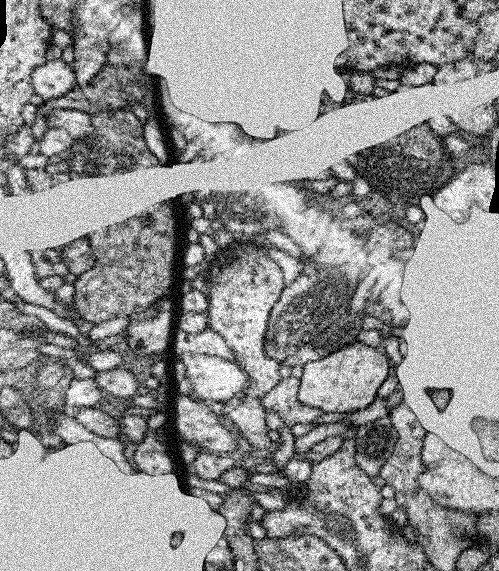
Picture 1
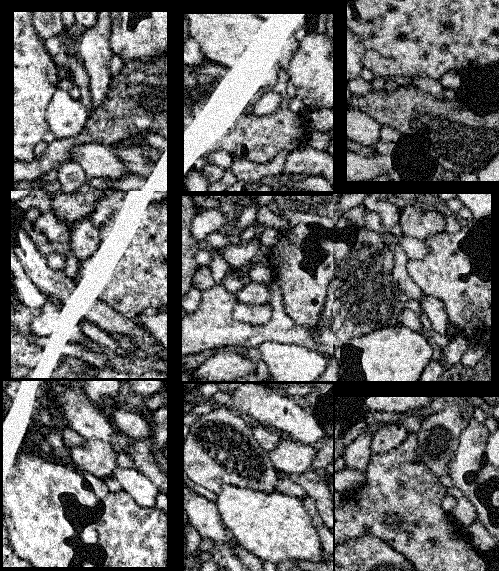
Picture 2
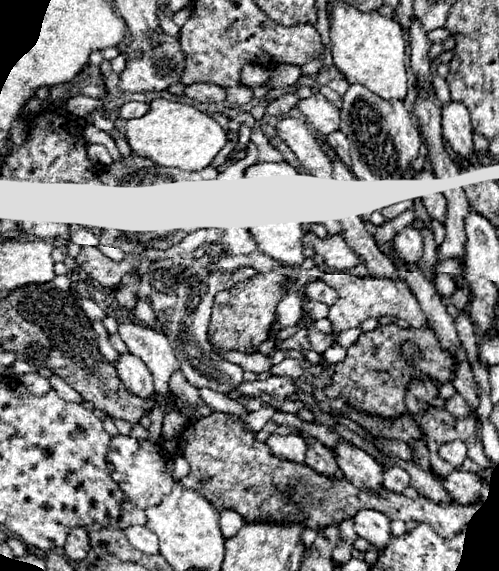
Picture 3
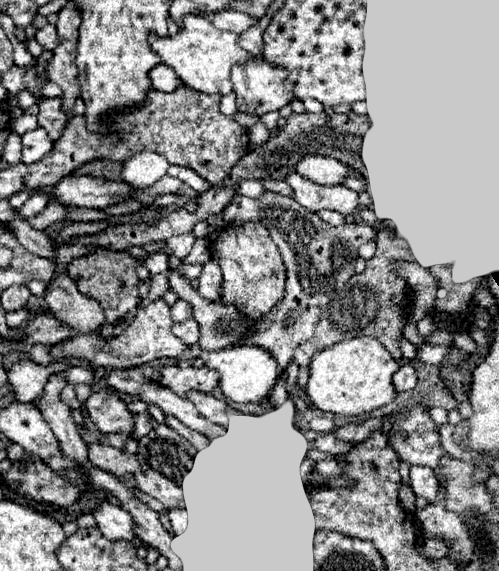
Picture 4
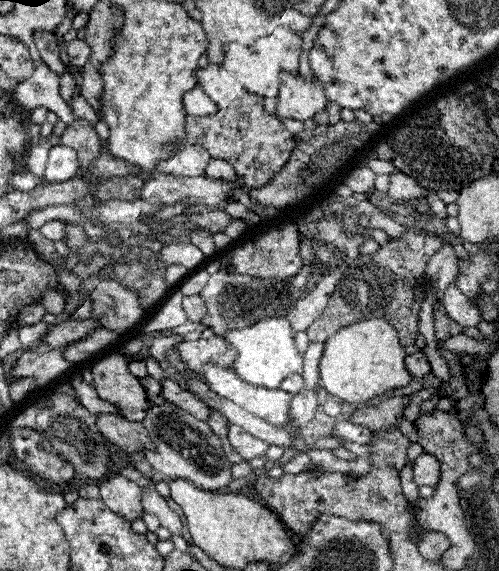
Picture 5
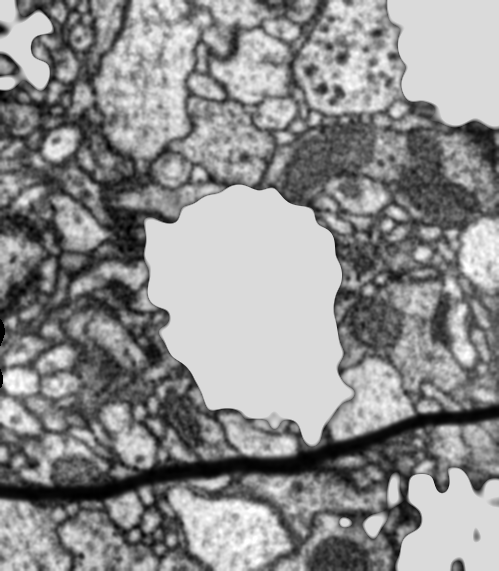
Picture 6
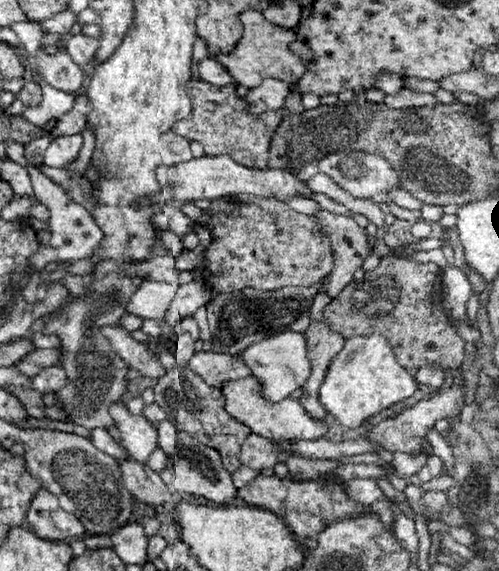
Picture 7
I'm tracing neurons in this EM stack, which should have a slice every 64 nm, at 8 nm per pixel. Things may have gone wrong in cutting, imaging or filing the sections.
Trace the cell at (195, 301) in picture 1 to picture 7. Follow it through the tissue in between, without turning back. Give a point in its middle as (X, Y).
(190, 297)

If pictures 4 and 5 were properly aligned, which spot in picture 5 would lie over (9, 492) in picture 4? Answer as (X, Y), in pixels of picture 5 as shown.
(8, 450)

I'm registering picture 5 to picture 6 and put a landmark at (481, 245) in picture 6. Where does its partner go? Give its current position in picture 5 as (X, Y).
(480, 210)

